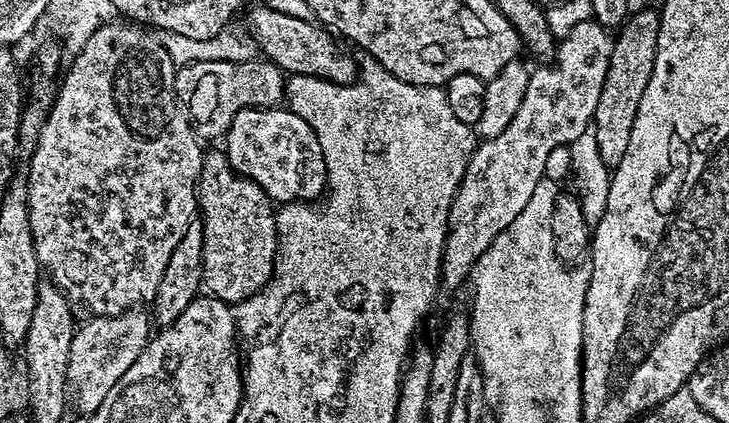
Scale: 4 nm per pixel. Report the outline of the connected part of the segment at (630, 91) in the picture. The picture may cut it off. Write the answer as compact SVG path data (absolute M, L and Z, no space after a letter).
M628 24L621 36L614 40L612 57L610 58L610 70L606 82L602 86L602 98L598 100L594 131L598 138L598 154L602 154L602 162L606 162L609 169L615 170L622 162L626 154L626 148L630 146L630 132L634 130L634 118L638 118L638 102L642 102L642 94L646 94L646 82L650 82L650 74L654 70L654 58L656 57L656 28L647 28L644 24Z

